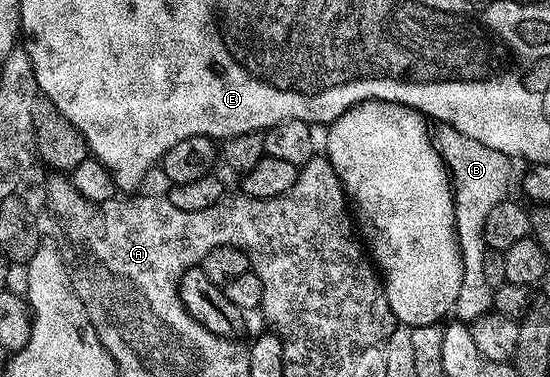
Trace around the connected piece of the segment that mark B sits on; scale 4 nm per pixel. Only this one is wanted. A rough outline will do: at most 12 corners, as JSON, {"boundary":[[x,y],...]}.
{"boundary":[[450,126],[434,141],[448,167],[462,278],[454,314],[493,309],[482,260],[490,208],[510,159]]}

